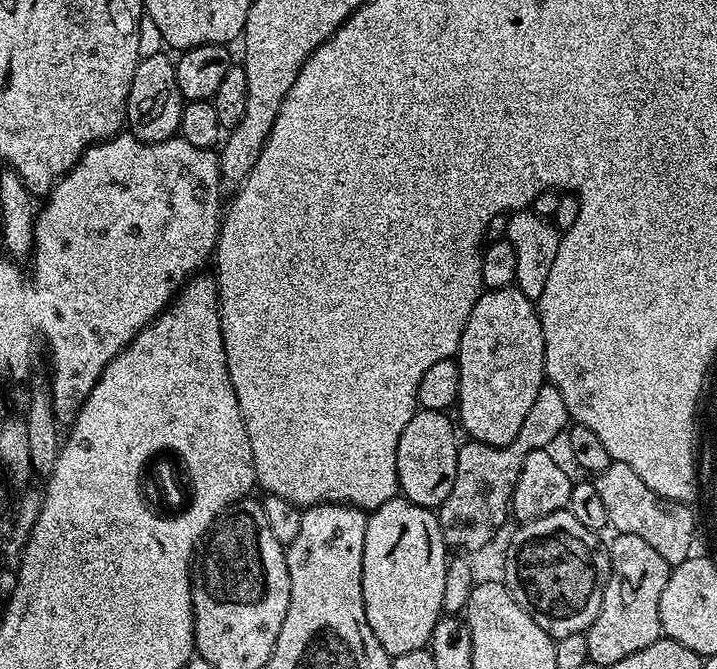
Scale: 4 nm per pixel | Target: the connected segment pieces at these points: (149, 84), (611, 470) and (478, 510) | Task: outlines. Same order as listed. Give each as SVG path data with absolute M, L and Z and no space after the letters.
M145 55L134 70L134 82L130 86L127 131L147 144L171 140L179 133L185 103L178 90L175 63L164 56Z
M613 460L612 465L602 470L595 477L594 483L606 505L608 523L613 529L616 527L617 533L635 534L638 538L643 538L652 549L662 554L662 558L666 558L670 566L678 565L693 555L696 516L688 509L691 507L687 503L667 500L654 494L654 490L650 490L650 486L646 486L646 482L642 482L642 478L638 478L638 474L634 474L634 470L630 470L626 462L617 460Z
M545 383L539 388L539 392L534 403L530 406L530 411L526 414L526 419L522 422L522 428L518 430L518 437L514 442L504 447L490 447L489 444L478 443L473 440L464 442L459 450L458 465L455 466L454 488L450 490L450 495L445 502L437 509L437 516L445 543L456 550L471 552L484 546L493 535L505 524L505 518L509 517L512 494L514 486L517 485L518 474L521 473L522 462L526 455L534 450L548 448L550 442L556 436L565 433L569 425L570 417L566 410L566 404L562 399L562 394L555 386Z

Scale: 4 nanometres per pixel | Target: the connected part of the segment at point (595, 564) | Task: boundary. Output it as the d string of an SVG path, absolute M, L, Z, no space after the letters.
M567 510L525 520L519 527L511 533L503 581L514 602L553 638L587 633L602 606L610 567L609 549L600 545L597 533L582 526Z

